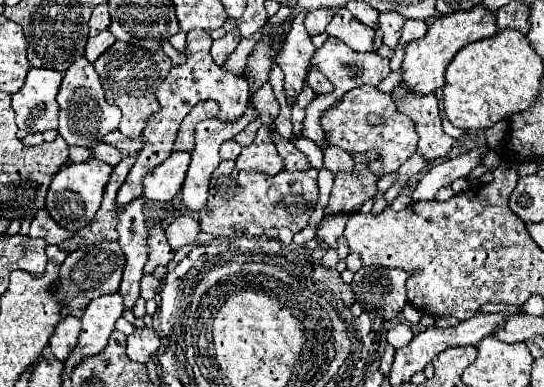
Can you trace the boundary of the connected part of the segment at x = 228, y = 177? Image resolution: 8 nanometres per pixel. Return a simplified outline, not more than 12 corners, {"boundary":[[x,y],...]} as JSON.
{"boundary":[[221,161],[205,233],[309,225],[317,169],[271,177]]}

